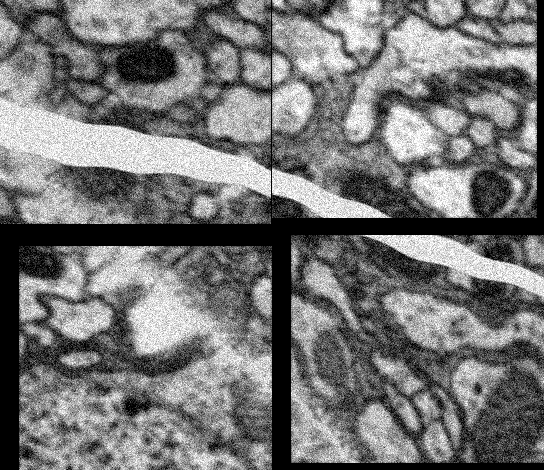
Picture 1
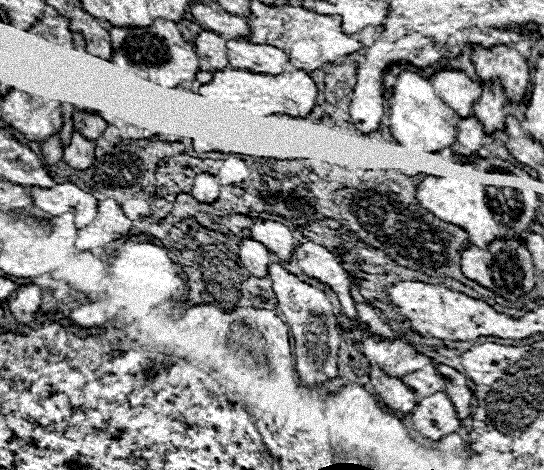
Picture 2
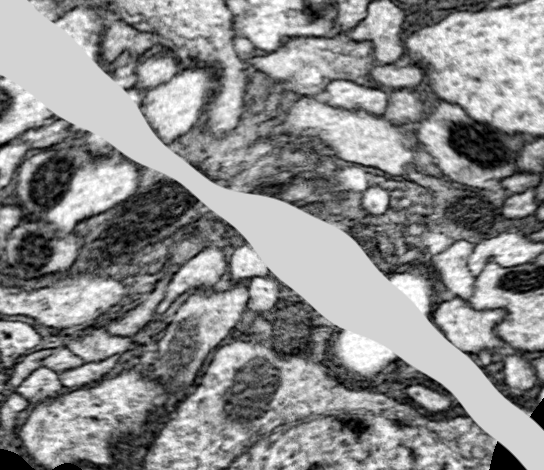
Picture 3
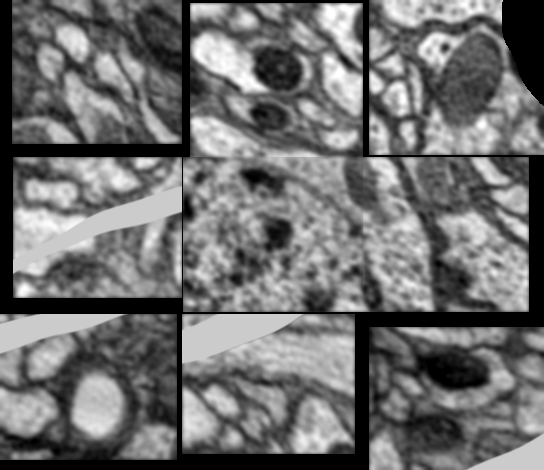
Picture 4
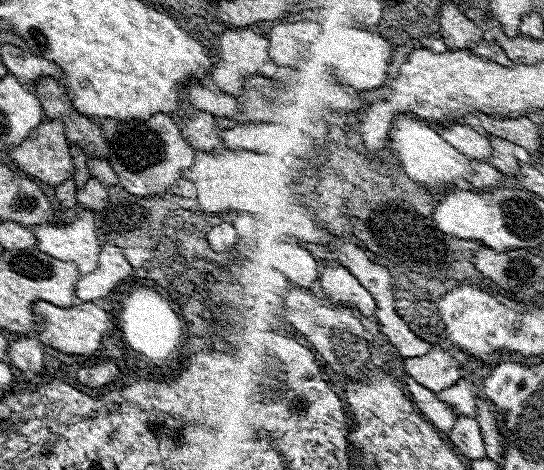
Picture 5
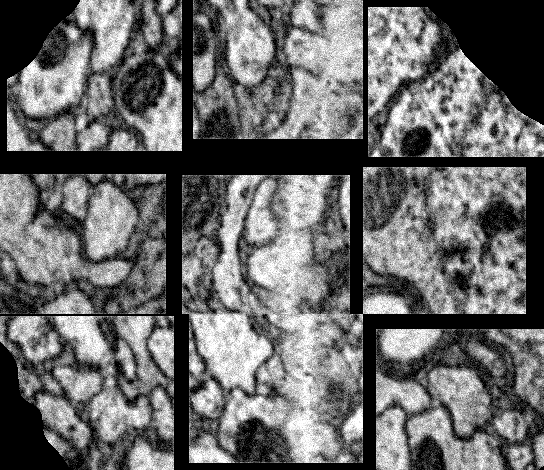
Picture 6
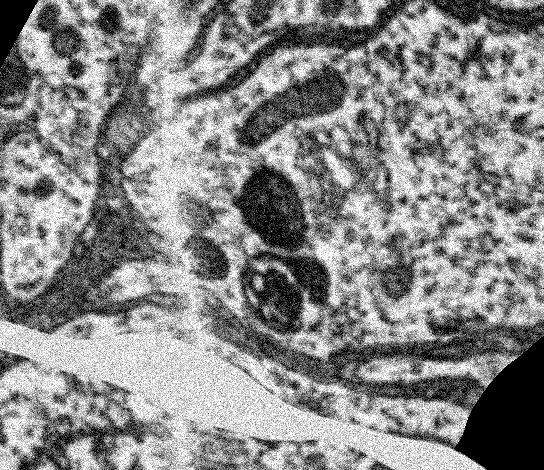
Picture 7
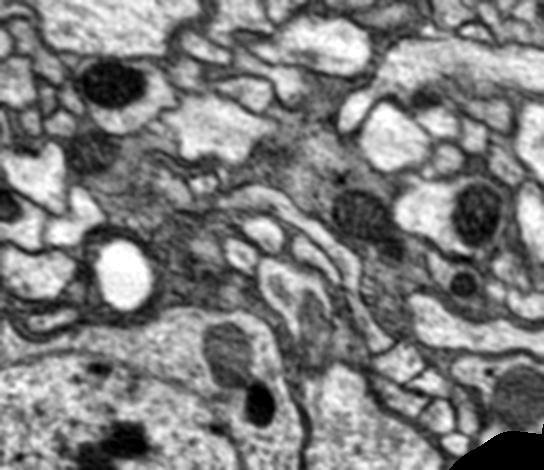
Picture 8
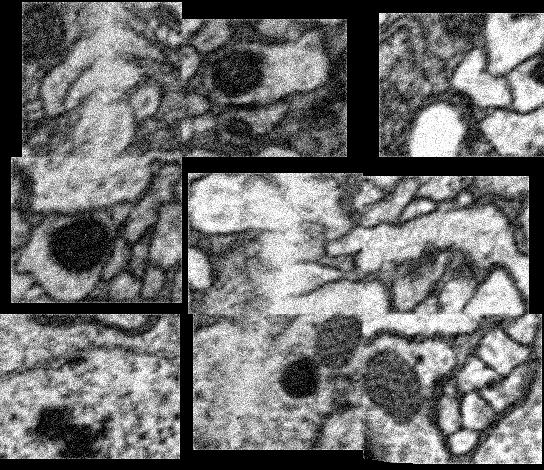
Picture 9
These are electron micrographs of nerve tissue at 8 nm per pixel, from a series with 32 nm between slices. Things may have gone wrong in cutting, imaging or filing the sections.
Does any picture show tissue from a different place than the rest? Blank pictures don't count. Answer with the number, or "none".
7

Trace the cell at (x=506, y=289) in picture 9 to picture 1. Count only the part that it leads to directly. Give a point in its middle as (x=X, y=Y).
(x=408, y=134)

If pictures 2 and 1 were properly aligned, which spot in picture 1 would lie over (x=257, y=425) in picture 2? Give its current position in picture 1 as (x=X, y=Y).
(x=252, y=465)

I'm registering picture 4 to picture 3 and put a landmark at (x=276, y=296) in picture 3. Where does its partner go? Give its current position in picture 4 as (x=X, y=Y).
(x=37, y=58)

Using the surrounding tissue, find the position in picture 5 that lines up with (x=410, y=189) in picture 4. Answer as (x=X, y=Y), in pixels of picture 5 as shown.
(x=326, y=370)

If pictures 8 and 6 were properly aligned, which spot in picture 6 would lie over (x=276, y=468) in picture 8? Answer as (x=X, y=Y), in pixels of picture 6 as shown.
(x=450, y=92)

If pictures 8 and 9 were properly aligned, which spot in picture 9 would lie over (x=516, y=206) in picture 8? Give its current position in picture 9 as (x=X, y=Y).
(x=196, y=67)

